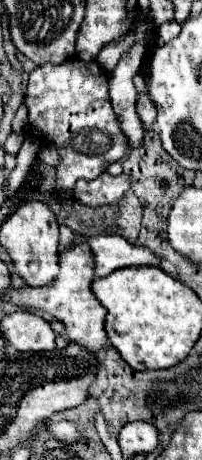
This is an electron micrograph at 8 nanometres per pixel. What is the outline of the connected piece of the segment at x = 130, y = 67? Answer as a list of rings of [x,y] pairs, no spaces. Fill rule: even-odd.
[[[142,25],[136,31],[136,45],[134,49],[118,63],[118,67],[112,71],[110,75],[110,99],[112,99],[112,107],[114,113],[120,121],[122,133],[128,137],[128,143],[132,149],[138,149],[138,145],[142,145],[142,137],[144,137],[144,129],[142,129],[142,121],[138,121],[138,113],[136,113],[136,89],[134,89],[134,75],[138,73],[140,65],[142,65],[142,57],[146,53],[144,49],[144,31],[146,25]]]

